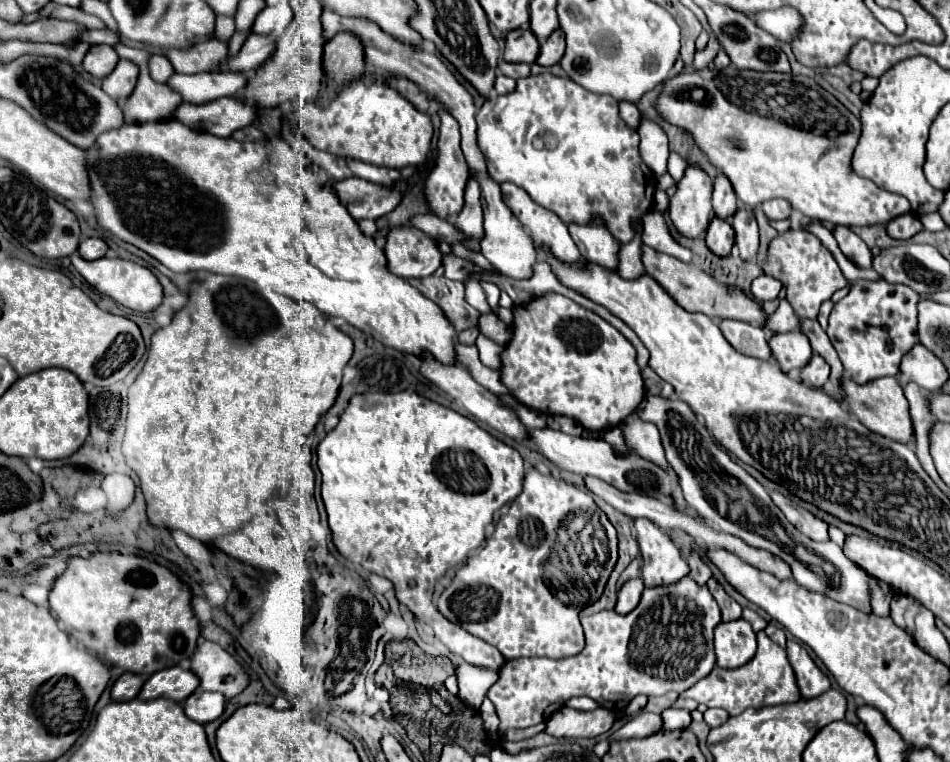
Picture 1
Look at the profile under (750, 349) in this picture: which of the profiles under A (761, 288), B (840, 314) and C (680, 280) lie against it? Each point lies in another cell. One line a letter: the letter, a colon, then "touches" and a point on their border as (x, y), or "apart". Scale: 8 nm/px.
A: apart
B: apart
C: touches (741, 320)

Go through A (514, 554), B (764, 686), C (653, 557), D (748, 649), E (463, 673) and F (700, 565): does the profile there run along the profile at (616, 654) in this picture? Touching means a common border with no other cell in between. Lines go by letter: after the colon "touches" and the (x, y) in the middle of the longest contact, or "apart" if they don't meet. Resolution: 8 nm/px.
A: touches (551, 657)
B: touches (698, 680)
C: touches (667, 584)
D: touches (713, 645)
E: touches (493, 683)
F: touches (696, 580)

